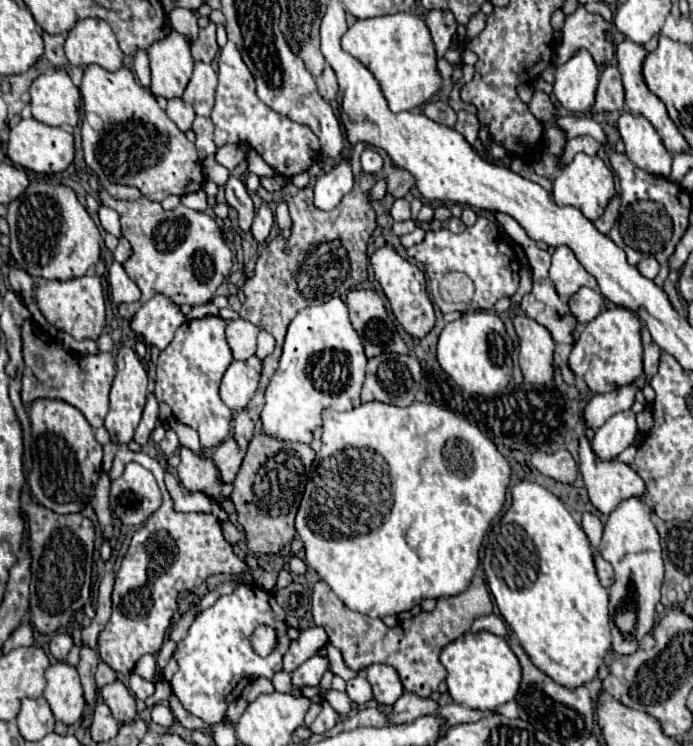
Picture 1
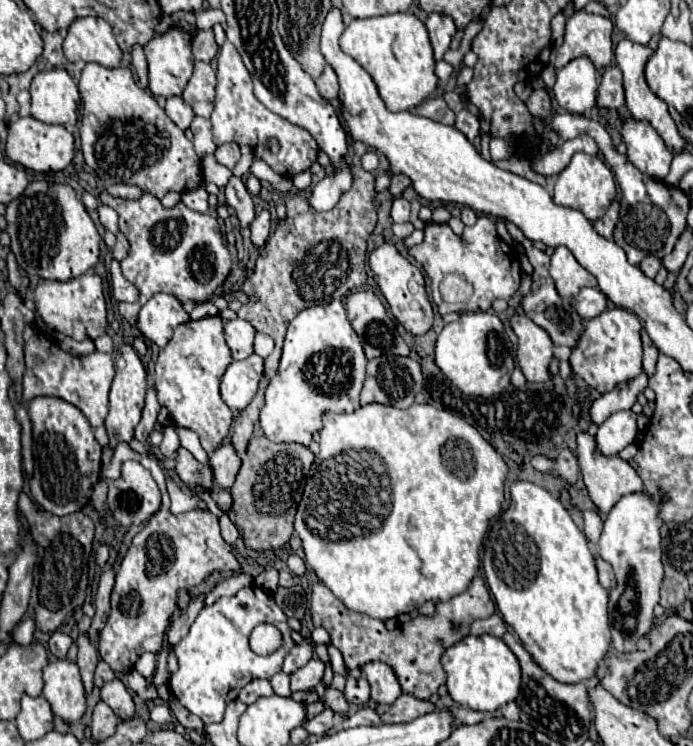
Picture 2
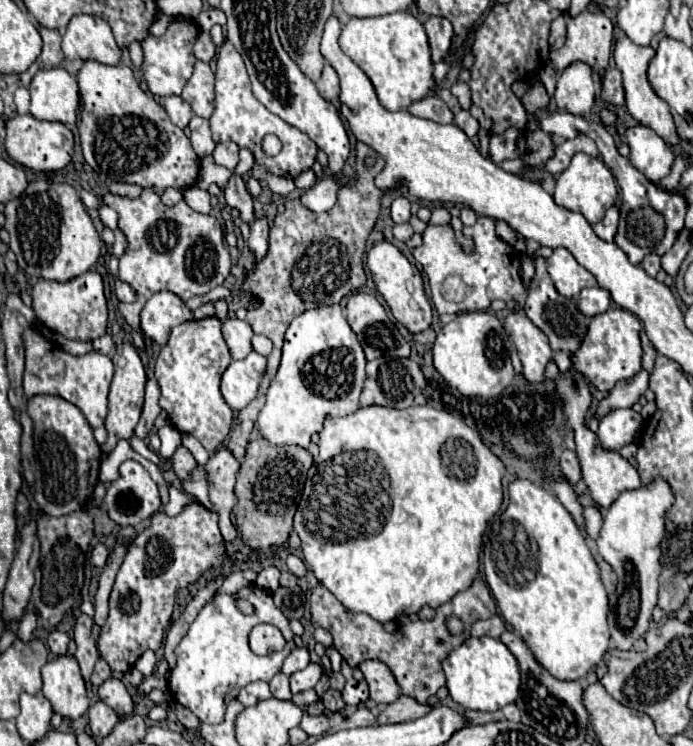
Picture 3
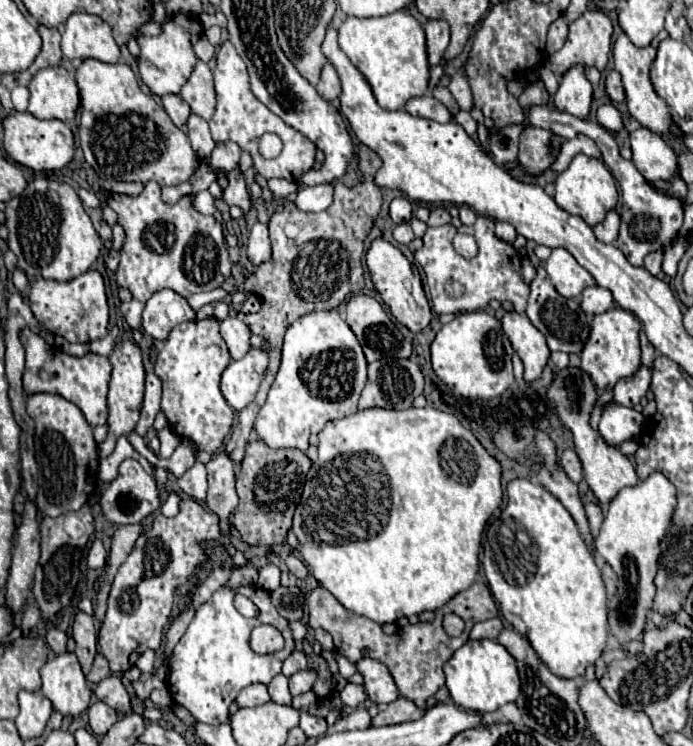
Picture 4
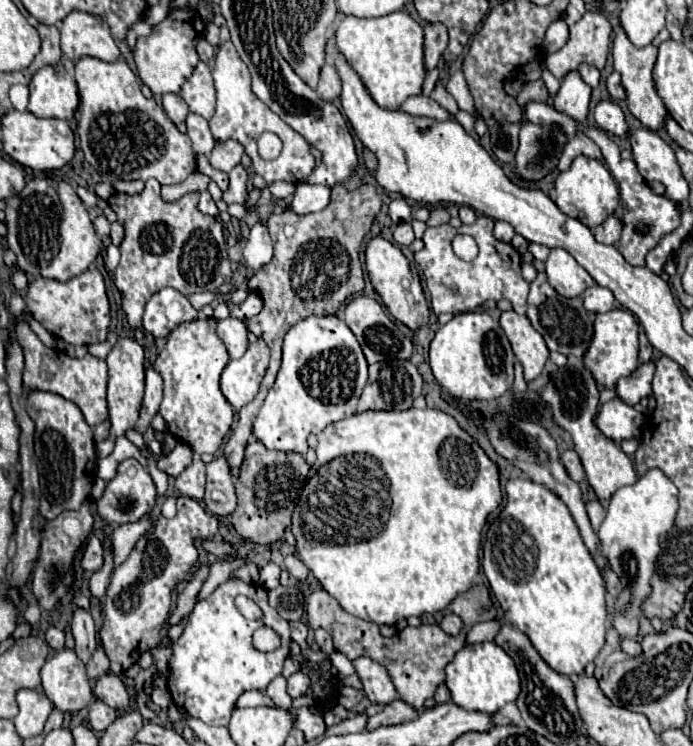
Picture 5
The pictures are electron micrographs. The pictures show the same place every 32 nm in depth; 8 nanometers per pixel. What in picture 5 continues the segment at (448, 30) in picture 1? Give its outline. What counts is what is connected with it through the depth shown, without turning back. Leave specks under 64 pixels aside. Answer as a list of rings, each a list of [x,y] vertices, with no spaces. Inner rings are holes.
[[[428,22],[424,26],[424,62],[426,62],[426,70],[432,70],[434,66],[438,66],[438,62],[442,58],[442,50],[446,50],[446,42],[448,42],[446,26],[442,26],[440,22],[436,22],[436,24]]]

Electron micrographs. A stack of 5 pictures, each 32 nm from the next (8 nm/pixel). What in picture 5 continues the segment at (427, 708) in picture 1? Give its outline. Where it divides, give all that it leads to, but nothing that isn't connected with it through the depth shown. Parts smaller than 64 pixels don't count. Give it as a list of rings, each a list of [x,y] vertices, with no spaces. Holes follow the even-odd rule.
[[[400,698],[390,702],[386,708],[382,708],[378,714],[370,716],[368,720],[368,730],[374,730],[378,726],[392,726],[392,724],[404,724],[404,722],[410,722],[414,718],[418,718],[420,712],[410,706],[408,702],[402,702]]]

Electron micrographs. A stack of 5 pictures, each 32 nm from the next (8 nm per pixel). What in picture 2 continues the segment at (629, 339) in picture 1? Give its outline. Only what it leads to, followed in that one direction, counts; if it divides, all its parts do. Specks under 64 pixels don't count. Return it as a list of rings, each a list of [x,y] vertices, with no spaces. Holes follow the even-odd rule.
[[[608,308],[608,310],[604,310],[600,316],[592,318],[586,324],[586,330],[582,332],[582,338],[578,340],[578,346],[572,350],[570,366],[572,366],[574,374],[582,376],[592,390],[602,392],[602,394],[604,392],[610,392],[620,382],[634,380],[642,372],[642,342],[640,342],[640,330],[642,330],[642,324],[640,324],[640,320],[638,320],[638,316],[634,312],[628,312],[624,308]]]

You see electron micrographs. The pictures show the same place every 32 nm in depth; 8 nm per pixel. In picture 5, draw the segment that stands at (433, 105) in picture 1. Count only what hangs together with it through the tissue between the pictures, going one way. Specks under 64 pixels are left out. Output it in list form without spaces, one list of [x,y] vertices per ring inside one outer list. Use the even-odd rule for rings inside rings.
[[[410,96],[402,106],[400,110],[412,114],[412,116],[426,116],[426,118],[434,118],[434,120],[448,120],[450,114],[446,108],[442,108],[436,100],[432,100],[430,96]]]

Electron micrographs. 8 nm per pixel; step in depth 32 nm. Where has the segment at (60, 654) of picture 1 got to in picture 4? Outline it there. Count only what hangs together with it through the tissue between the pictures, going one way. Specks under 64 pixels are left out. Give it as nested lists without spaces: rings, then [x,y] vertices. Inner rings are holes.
[[[50,628],[48,630],[48,636],[46,636],[46,642],[48,646],[52,648],[54,654],[64,654],[66,652],[66,642],[68,642],[68,636],[56,628]]]

